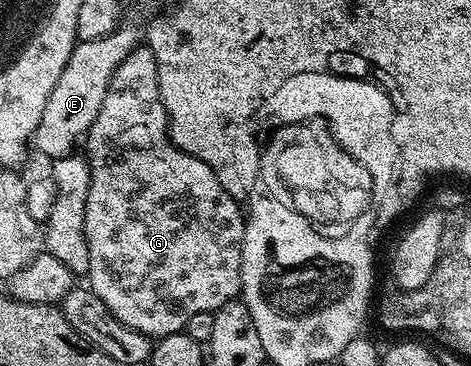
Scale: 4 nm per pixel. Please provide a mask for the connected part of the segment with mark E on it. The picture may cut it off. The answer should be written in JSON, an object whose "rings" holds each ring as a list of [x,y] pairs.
{"rings":[[[123,24],[102,39],[82,41],[73,48],[71,58],[67,60],[59,81],[43,108],[43,116],[33,139],[36,149],[38,146],[53,160],[68,156],[76,149],[76,142],[78,145],[98,117],[115,70],[138,44],[136,32]]]}

